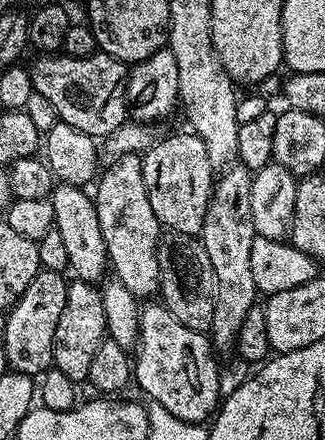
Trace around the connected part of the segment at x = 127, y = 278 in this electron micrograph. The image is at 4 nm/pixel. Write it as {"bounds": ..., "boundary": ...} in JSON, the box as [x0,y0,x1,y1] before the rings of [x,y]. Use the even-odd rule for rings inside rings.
{"bounds":[93,154,162,300],"boundary":[[[125,154],[113,159],[111,166],[101,171],[97,179],[98,191],[93,191],[94,207],[100,220],[100,232],[104,236],[106,257],[113,277],[119,278],[128,292],[135,294],[139,300],[150,300],[159,293],[162,285],[162,264],[158,257],[158,239],[160,237],[160,223],[156,212],[152,212],[152,204],[148,204],[148,192],[144,188],[142,175],[142,160],[138,154]]]}

